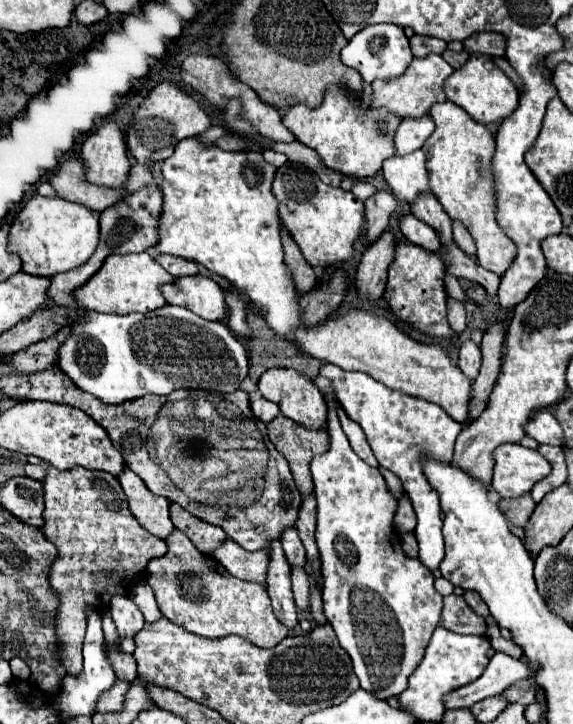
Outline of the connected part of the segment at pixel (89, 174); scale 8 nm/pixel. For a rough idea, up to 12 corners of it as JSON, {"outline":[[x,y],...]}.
{"outline":[[112,120],[86,138],[84,180],[122,190],[132,168]]}

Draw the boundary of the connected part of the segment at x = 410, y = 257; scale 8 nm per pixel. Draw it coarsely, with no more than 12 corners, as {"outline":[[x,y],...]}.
{"outline":[[396,242],[384,298],[402,322],[452,338],[444,260]]}

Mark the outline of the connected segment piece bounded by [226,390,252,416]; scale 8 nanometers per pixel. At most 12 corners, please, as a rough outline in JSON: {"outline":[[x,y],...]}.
{"outline":[[236,390],[228,394],[226,400],[230,400],[246,414],[252,416],[248,394]]}

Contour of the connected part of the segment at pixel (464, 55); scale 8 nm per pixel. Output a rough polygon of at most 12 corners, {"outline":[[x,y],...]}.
{"outline":[[446,50],[442,56],[452,68],[464,66],[468,52]]}

